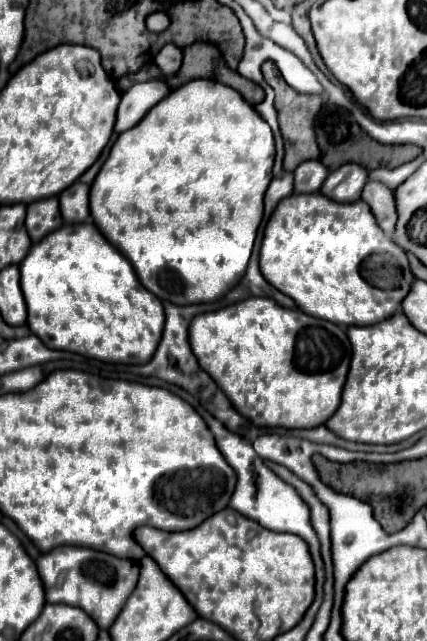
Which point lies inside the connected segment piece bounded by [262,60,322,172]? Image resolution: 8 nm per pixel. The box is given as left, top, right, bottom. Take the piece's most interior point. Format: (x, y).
(296, 112)

